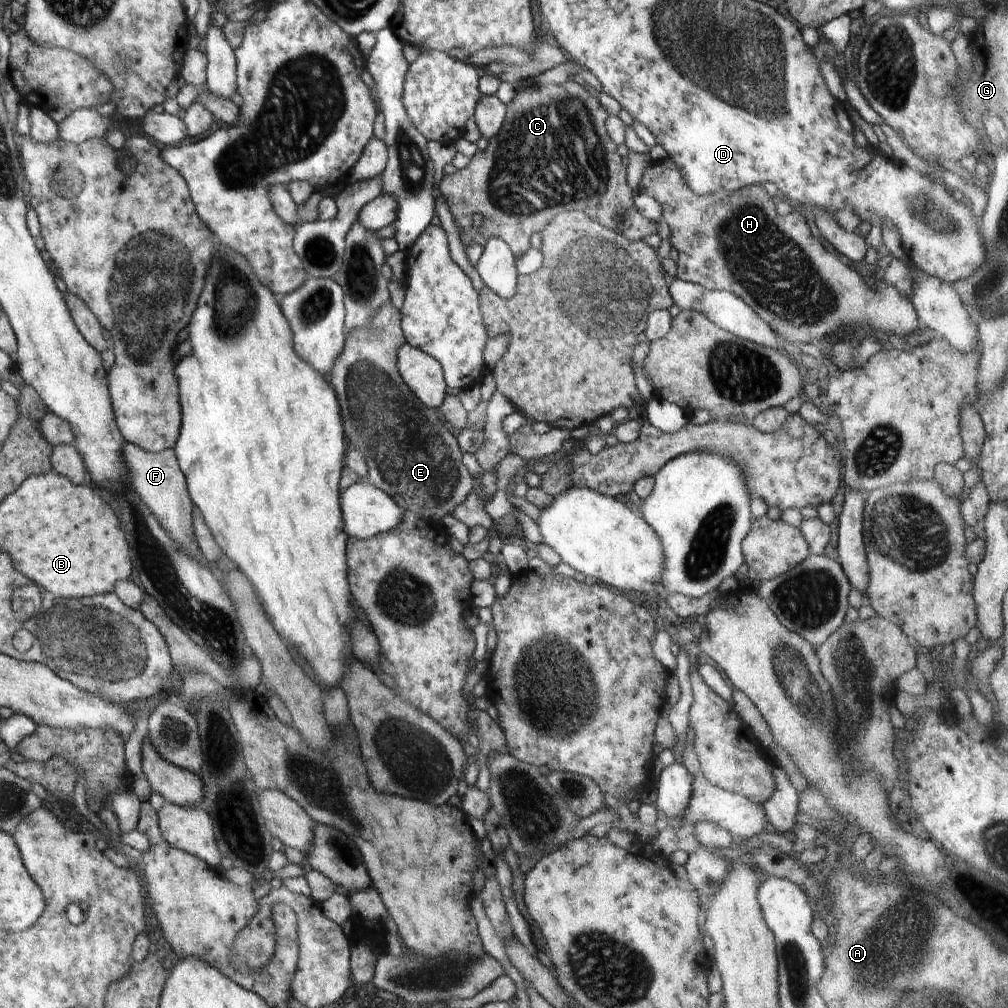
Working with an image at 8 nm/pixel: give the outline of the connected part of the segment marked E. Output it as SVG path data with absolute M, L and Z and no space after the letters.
M384 304L374 314L368 328L356 328L346 335L342 354L334 360L330 370L330 382L336 390L340 418L348 446L356 448L366 462L366 481L383 490L405 512L439 520L450 514L471 493L472 477L462 461L462 452L449 425L438 416L435 409L426 406L400 376L397 367L398 348L405 343L401 328L401 312L390 304Z

